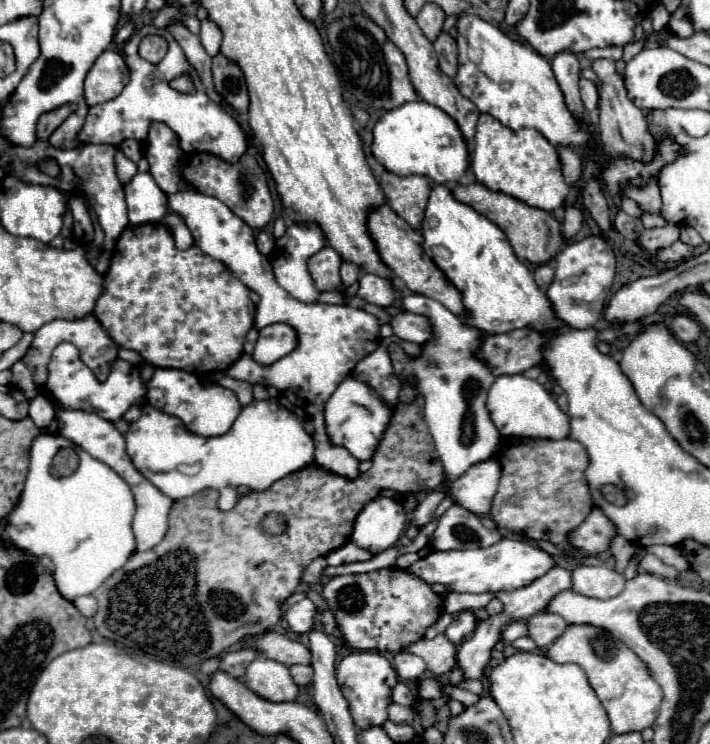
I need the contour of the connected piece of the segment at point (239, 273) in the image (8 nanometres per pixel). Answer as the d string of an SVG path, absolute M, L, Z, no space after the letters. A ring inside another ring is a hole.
M183 190L183 192L175 192L169 196L169 208L185 220L187 228L191 230L195 238L195 244L201 246L205 254L227 264L231 272L247 288L255 290L261 296L261 302L257 304L257 314L255 314L257 330L265 328L265 324L283 322L283 324L289 324L297 332L299 344L289 356L283 356L271 366L259 366L251 356L243 354L225 374L231 378L243 380L243 382L251 382L251 384L275 386L289 402L305 408L307 416L315 424L315 434L313 434L315 462L323 466L325 470L331 470L333 474L339 474L345 478L357 478L359 462L345 448L333 446L327 440L325 424L323 424L323 406L327 398L335 392L335 388L341 384L341 380L351 374L357 362L363 360L367 354L371 354L379 346L381 338L379 338L377 318L365 310L351 308L351 306L321 304L321 302L303 304L291 298L277 284L269 258L257 250L253 230L217 198L199 194L197 190Z

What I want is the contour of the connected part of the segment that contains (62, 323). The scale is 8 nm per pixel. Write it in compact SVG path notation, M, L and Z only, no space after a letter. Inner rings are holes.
M87 314L83 318L75 318L75 320L51 320L45 326L41 326L35 332L35 340L31 344L31 348L27 350L27 354L23 356L23 362L33 370L33 380L37 386L41 386L47 378L47 368L45 364L51 358L51 352L55 350L55 346L59 346L61 342L73 342L79 346L83 362L89 368L97 368L97 370L107 370L109 364L117 358L117 346L115 342L111 342L109 334L103 330L103 326L99 326L97 318L93 314Z

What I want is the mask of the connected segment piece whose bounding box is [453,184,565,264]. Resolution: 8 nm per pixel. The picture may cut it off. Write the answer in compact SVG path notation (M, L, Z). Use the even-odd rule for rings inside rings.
M459 184L453 190L453 196L459 202L463 202L463 204L471 206L473 210L477 210L479 214L483 214L485 218L489 218L495 226L499 226L505 232L505 236L507 236L507 240L509 240L509 244L515 250L519 260L527 260L531 264L547 264L549 260L553 260L557 256L557 252L565 244L561 226L551 212L531 208L517 198L511 198L507 194L501 194L501 192L491 192L481 184L469 184L469 186Z

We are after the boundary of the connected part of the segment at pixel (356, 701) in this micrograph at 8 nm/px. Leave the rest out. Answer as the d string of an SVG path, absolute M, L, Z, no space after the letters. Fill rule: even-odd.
M351 652L337 666L337 682L349 700L357 728L381 726L387 720L387 706L391 704L391 688L397 684L397 674L385 656L379 652Z

